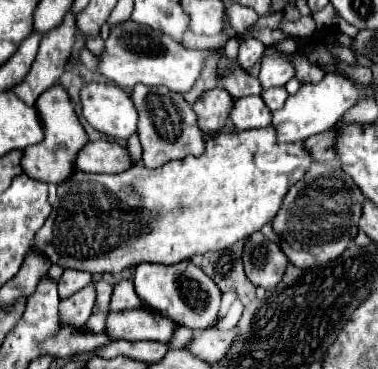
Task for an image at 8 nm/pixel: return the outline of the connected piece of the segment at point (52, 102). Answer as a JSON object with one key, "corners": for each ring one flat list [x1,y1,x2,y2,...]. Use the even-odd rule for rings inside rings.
{"corners":[[61,84,51,86,49,90,45,90,45,94,41,94,37,98,35,108,37,108,39,118,41,118,43,128,45,128,45,140,39,142,37,146,29,146,25,150,21,166,23,166,25,174,35,178,35,180,41,180,41,182,47,182,47,184,49,182,51,184,61,184,65,178,69,178,69,174,73,174,75,158,77,158,79,150,89,142,87,132,83,130,75,110,73,110,71,98]]}

